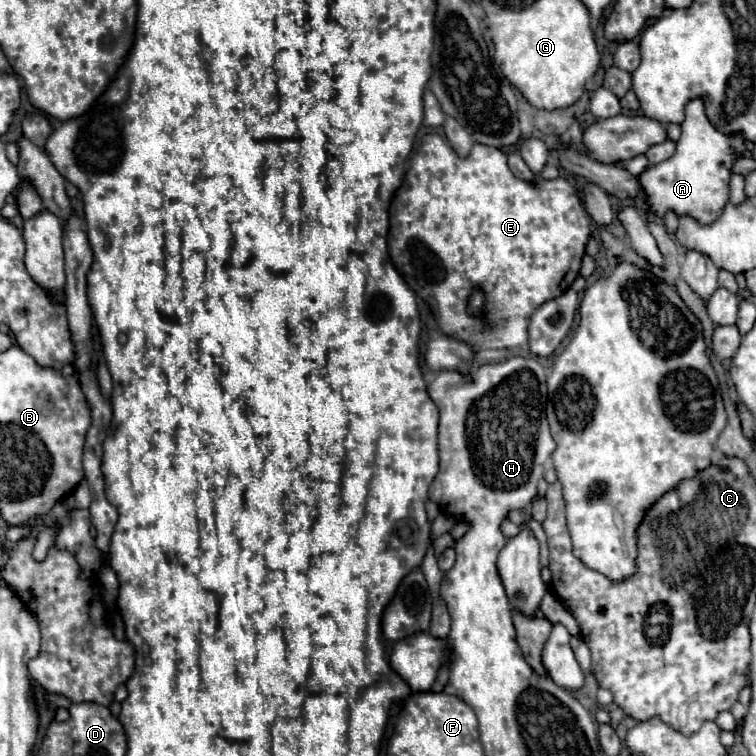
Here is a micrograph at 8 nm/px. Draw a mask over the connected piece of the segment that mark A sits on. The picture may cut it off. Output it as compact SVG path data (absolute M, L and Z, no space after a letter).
M691 100L685 108L685 122L681 124L681 138L677 142L675 154L655 166L649 166L641 176L639 184L645 192L647 204L659 214L665 216L667 210L675 210L677 216L693 216L701 220L701 224L709 224L717 212L721 212L721 204L729 200L729 178L733 160L741 156L745 150L743 136L721 136L717 132L705 112L701 100Z

